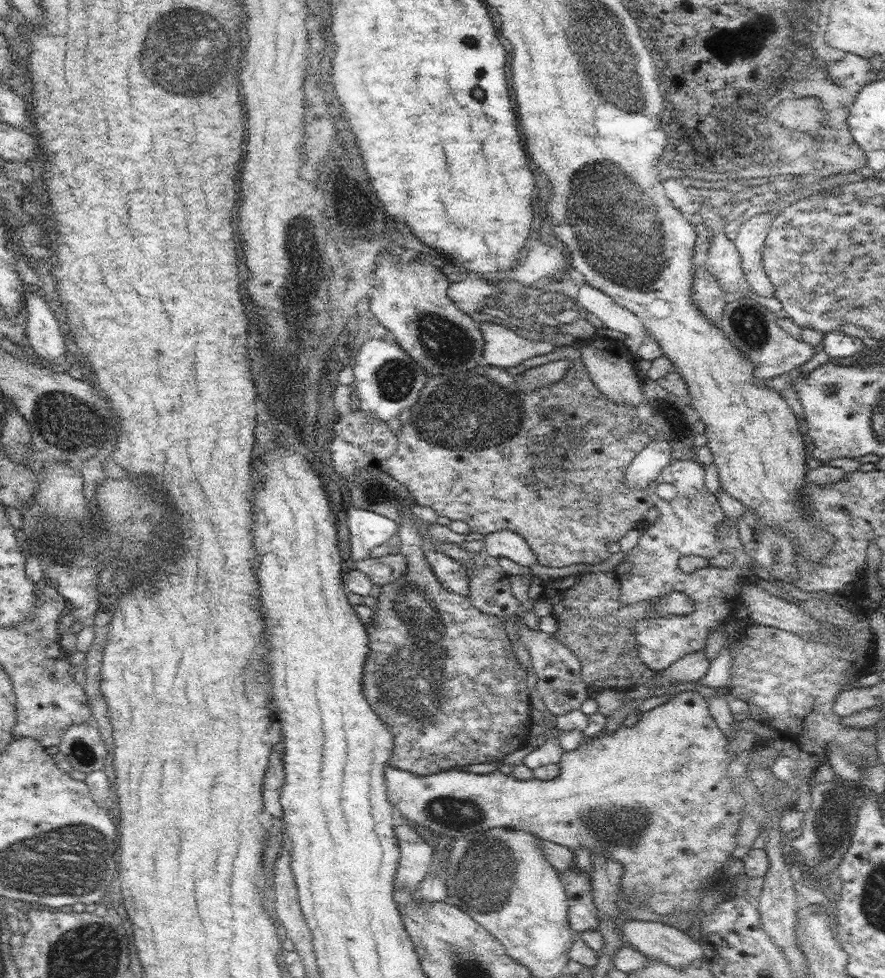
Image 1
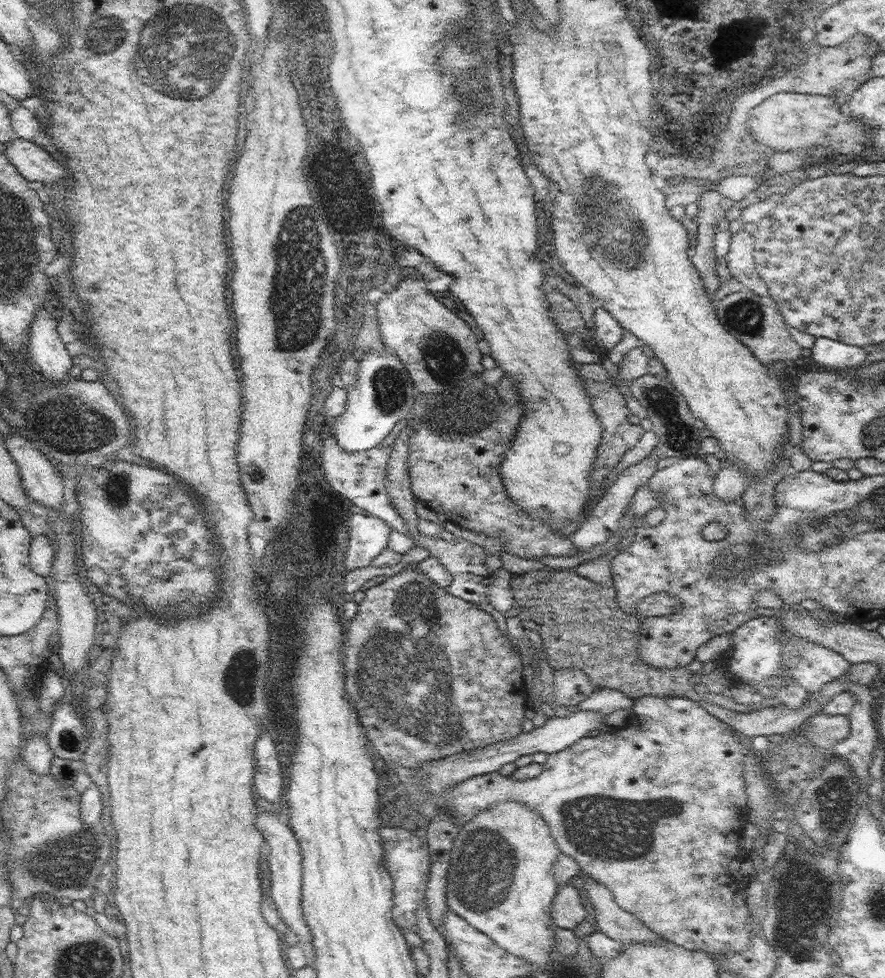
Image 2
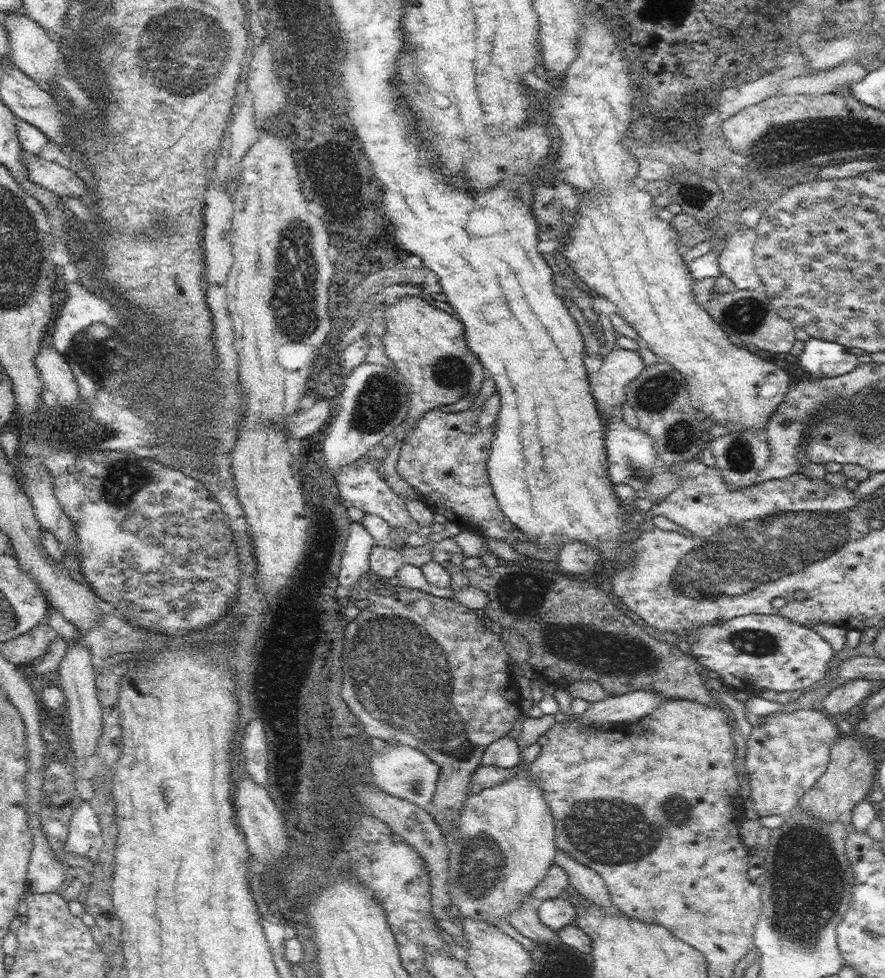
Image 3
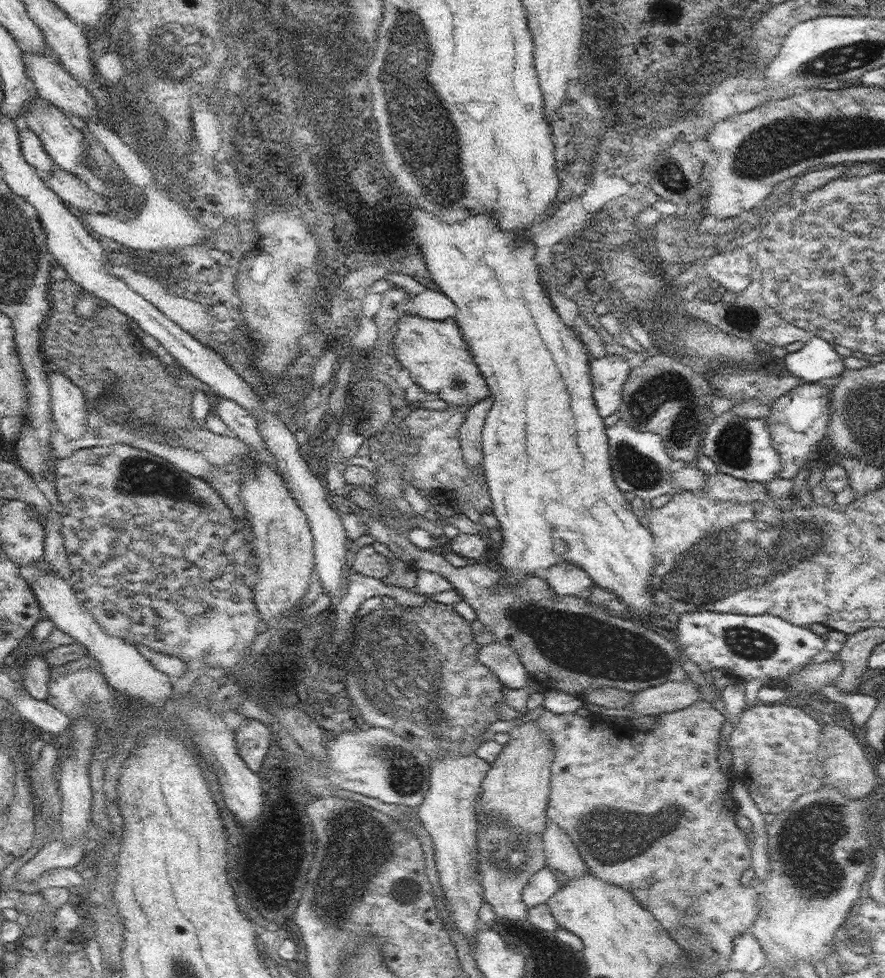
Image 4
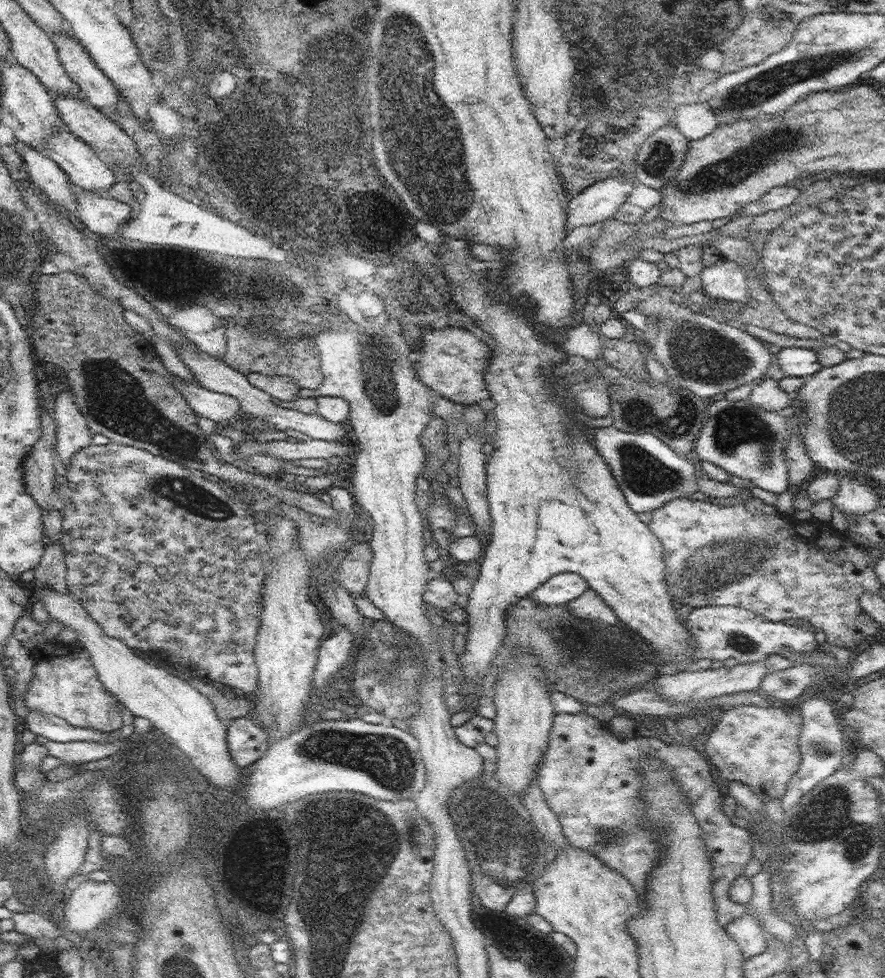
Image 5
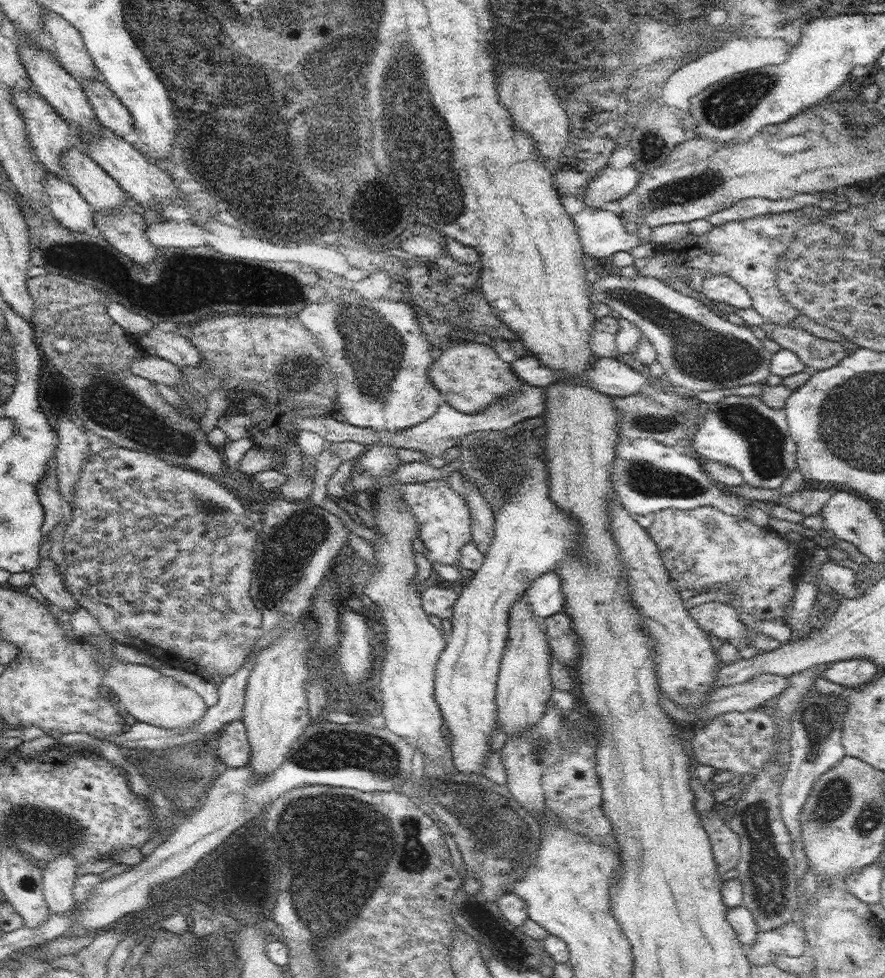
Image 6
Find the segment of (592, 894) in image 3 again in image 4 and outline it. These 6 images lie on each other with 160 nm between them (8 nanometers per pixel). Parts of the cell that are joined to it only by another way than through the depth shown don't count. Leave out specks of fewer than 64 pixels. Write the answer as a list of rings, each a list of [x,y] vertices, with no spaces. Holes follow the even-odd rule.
[[[549,818],[542,838],[547,866],[566,874],[568,880],[580,878],[589,872],[572,839]]]

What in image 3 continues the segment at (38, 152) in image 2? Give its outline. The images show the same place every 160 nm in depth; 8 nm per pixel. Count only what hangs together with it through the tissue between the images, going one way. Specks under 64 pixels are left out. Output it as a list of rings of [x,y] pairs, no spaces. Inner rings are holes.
[[[24,152],[23,164],[32,182],[44,189],[56,192],[60,197],[76,197],[90,192],[76,172],[62,167],[59,163],[48,162],[40,156]]]

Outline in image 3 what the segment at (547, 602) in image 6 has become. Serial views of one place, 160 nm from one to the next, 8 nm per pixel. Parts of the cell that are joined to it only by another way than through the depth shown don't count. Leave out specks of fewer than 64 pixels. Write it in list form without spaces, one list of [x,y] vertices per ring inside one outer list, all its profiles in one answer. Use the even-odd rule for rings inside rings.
[[[570,541],[557,554],[562,573],[583,576],[594,572],[598,566],[598,550],[586,546],[582,541]]]

